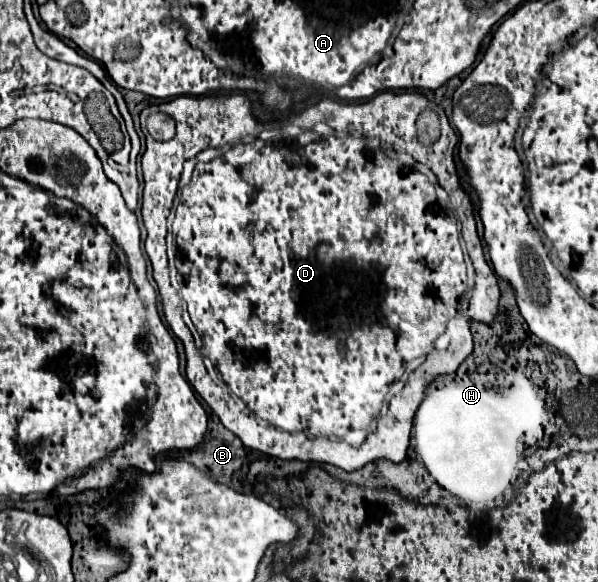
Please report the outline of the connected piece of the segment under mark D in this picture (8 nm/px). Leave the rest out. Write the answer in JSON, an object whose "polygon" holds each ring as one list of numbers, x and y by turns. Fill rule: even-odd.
{"polygon":[[380,92,380,94,376,94,376,96,374,96,374,98,370,98,370,100,366,100,366,102,358,102,358,104,350,104,350,102,338,102,338,100,332,100,332,98,324,98,324,100,320,100,320,102,318,102,318,104,314,104,314,106,308,106,308,108,304,108,304,110,302,110,302,114,296,114,296,116,290,116,290,118,286,118,286,122,290,122,290,124,296,124,296,126,300,126,300,128,304,128,304,132,302,132,302,134,298,134,298,136,284,136,284,134,282,134,282,132,280,132,280,134,276,134,276,138,274,138,274,140,262,140,262,138,258,138,258,135,259,135,259,134,260,134,260,133,261,133,261,131,262,131,262,130,263,130,263,129,264,129,264,124,263,124,263,123,261,123,261,122,258,122,258,120,256,120,256,118,254,118,254,116,252,116,252,104,250,104,250,100,248,100,248,98,246,98,246,96,242,96,242,94,232,94,232,96,180,96,180,98,174,98,174,100,170,100,170,102,164,102,164,104,158,104,158,106,148,106,148,108,146,108,146,110,142,110,142,114,140,114,140,122,142,122,142,130,144,130,144,134,146,134,146,152,144,152,144,156,142,156,142,172,144,172,144,198,142,198,142,222,144,222,144,226,146,226,146,230,148,230,148,238,146,238,146,246,144,246,144,248,146,248,146,254,148,254,148,258,150,258,150,262,152,262,152,276,154,276,154,280,156,280,156,284,158,284,158,292,160,292,160,298,162,298,162,304,164,304,164,316,166,316,166,320,168,320,168,324,170,324,170,328,172,328,172,332,174,332,174,334,176,334,176,336,178,336,178,338,180,338,180,340,182,340,182,342,184,342,184,348,186,348,186,358,188,358,188,366,186,366,186,376,188,376,188,382,190,382,190,384,192,384,192,386,194,386,194,388,196,388,196,392,198,392,198,394,200,394,200,396,202,396,202,400,204,400,204,402,206,402,206,404,208,404,208,406,210,406,210,408,212,408,212,410,214,410,214,412,216,412,216,416,218,416,218,418,220,418,220,422,222,422,222,424,224,424,224,426,226,426,226,428,228,428,228,430,230,430,230,432,234,432,234,434,236,434,236,436,238,436,238,438,240,438,240,440,242,440,242,442,244,442,244,446,248,446,248,448,252,448,252,450,260,450,260,452,264,452,264,454,268,454,268,456,276,456,276,458,282,458,282,460,302,460,302,462,309,462,309,463,311,463,311,462,312,462,312,463,315,463,315,464,322,464,322,463,327,463,327,464,334,464,334,466,338,466,338,468,342,468,342,470,346,470,346,472,352,472,352,470,358,470,358,468,362,468,362,466,364,466,364,464,368,464,368,462,372,462,372,460,376,460,376,458,388,458,388,460,392,460,392,462,402,462,402,460,404,460,404,458,406,458,406,450,408,450,408,442,410,442,410,430,412,430,412,418,414,418,414,414,416,414,416,410,418,410,418,406,420,406,420,404,422,404,422,400,424,400,424,392,426,392,426,388,428,388,428,386,430,386,430,384,432,384,432,382,434,382,434,380,436,380,436,378,438,378,438,376,442,376,442,374,452,374,452,372,456,372,456,370,458,370,458,366,460,366,460,364,462,364,462,362,464,362,464,360,466,360,466,358,468,358,468,356,470,356,470,354,472,354,472,332,470,332,470,324,472,324,472,322,484,322,484,324,492,324,492,322,494,322,494,318,496,318,496,314,498,314,498,302,500,302,500,288,498,288,498,276,496,276,496,274,494,274,494,270,492,270,492,268,490,268,490,266,488,266,488,262,486,262,486,258,484,258,484,248,482,248,482,242,480,242,480,238,478,238,478,232,476,232,476,220,474,220,474,206,472,206,472,200,470,200,470,196,468,196,468,192,466,192,466,190,464,190,464,188,462,188,462,186,460,186,460,184,458,184,458,180,460,180,460,178,458,178,458,172,456,172,456,168,454,168,454,148,456,148,456,144,458,144,458,136,456,136,456,132,454,132,454,128,452,128,452,126,450,126,450,124,448,124,448,118,446,118,446,116,444,116,444,112,442,112,442,110,440,110,440,108,436,108,436,110,438,110,438,114,440,114,440,122,442,122,442,136,440,136,440,138,438,138,438,140,436,140,436,142,434,142,434,144,424,144,424,143,422,143,422,142,420,142,420,140,419,140,419,138,418,138,418,132,417,132,417,137,416,137,416,134,414,134,414,128,416,128,416,118,418,118,418,114,420,114,420,112,422,112,422,110,424,110,424,108,430,108,430,106,432,106,432,102,428,102,428,100,426,100,426,96,424,96,424,94,418,94,418,92,400,92,400,94,396,94,396,92],[150,112,166,112,166,114,168,114,168,116,172,116,172,118,174,118,174,122,176,122,176,136,174,136,174,138,172,138,172,140,168,140,168,142,156,142,156,140,154,140,154,138,152,138,152,136,150,136,150,134,148,134,148,132,146,132,146,116,148,116,148,114,150,114],[316,122,326,122,326,124,330,124,330,126,332,126,332,130,336,130,336,132,344,132,344,134,346,134,346,136,336,136,336,134,330,134,330,136,326,136,326,138,322,138,322,136,318,136,318,134,316,134,316,132,314,132,314,130,308,130,308,128,312,128,312,126,314,126,314,124,316,124],[350,132,362,132,362,134,366,134,366,136,380,136,380,138,382,138,382,142,384,142,384,150,390,150,390,148,392,148,392,150,396,150,396,152,412,152,412,153,409,153,409,154,411,154,411,155,412,155,412,156,413,156,413,157,414,157,414,158,415,158,415,160,422,160,422,162,424,162,424,164,426,164,426,166,428,166,428,168,430,168,430,170,432,170,432,172,434,172,434,174,436,174,436,176,438,176,438,184,440,184,440,186,442,186,442,188,444,188,444,190,446,190,446,192,448,192,448,194,450,194,450,200,452,200,452,204,454,204,454,210,456,210,456,212,458,212,458,218,460,218,460,224,462,224,462,238,464,238,464,242,466,242,466,246,468,246,468,252,470,252,470,257,469,257,469,254,468,254,468,252,467,252,467,249,466,249,466,247,465,247,465,244,462,244,462,245,463,245,463,252,464,252,464,254,462,254,462,248,460,248,460,238,458,238,458,226,456,226,456,218,454,218,454,216,452,216,452,212,448,212,448,210,444,210,444,208,442,208,442,206,440,206,440,204,438,204,438,198,436,198,436,188,434,188,434,184,432,184,432,182,430,182,430,180,428,180,428,178,426,178,426,176,424,176,424,174,422,174,422,172,418,172,418,170,408,170,408,168,406,168,406,166,404,166,404,164,400,164,400,162,398,162,398,160,394,160,394,158,388,158,388,156,386,156,386,152,384,152,384,150,382,150,382,148,380,148,380,150,368,150,368,148,366,148,366,146,364,146,364,140,362,140,362,138,354,138,354,136,350,136],[246,134,250,134,250,136,253,136,253,137,254,137,254,140,252,140,252,142,242,142,242,138,243,138,243,137,245,137,245,136,246,136],[224,144,230,144,230,150,226,150,226,152,222,152,222,154,220,154,220,156,216,156,216,158,214,158,214,160,210,160,210,162,198,162,198,164,196,164,196,168,194,168,194,172,192,172,192,180,190,180,190,182,188,182,188,184,186,184,186,186,184,186,184,188,182,188,182,189,181,189,181,196,180,196,180,198,178,198,178,197,177,197,177,192,178,192,178,189,179,189,179,183,180,183,180,177,181,177,181,174,182,174,182,171,183,171,183,165,184,165,184,162,186,162,186,160,190,160,190,158,194,158,194,156,196,156,196,154,198,154,198,152,202,152,202,150,204,150,204,148,208,148,208,146,224,146],[166,228,167,228,167,229,168,229,168,233,169,233,169,232,170,232,170,231,171,231,171,232,174,232,174,238,175,238,175,236,176,236,176,240,175,240,175,241,174,241,174,244,167,244,167,240,166,240,166,238,167,238,167,235,168,235,168,233,166,233],[352,272,356,272,356,280,350,280,350,276,352,276],[348,280,350,280,350,302,352,302,352,306,354,306,354,310,336,310,336,312,342,312,342,314,338,314,338,320,340,320,340,322,338,322,338,324,336,324,336,330,332,330,332,326,334,326,334,324,330,324,330,320,332,320,332,318,330,318,330,316,334,316,334,312,332,312,332,314,328,314,328,312,324,312,324,308,328,308,328,304,336,304,336,300,340,300,340,296,344,296,344,284,348,284],[468,283,469,283,469,284,470,284,470,286,471,286,471,285,472,285,472,284,473,284,473,283,474,283,474,288,472,288,472,300,470,300,470,306,468,306,468,310,466,310,466,312,462,312,462,314,457,314,457,315,456,315,456,312,458,312,458,302,460,302,460,298,462,298,462,294,464,294,464,292,466,292,466,290,468,290],[442,334,444,334,444,335,446,335,446,337,447,337,447,338,448,338,448,340,449,340,449,345,448,345,448,350,437,350,437,347,436,347,436,349,435,349,435,350,434,350,434,340,435,340,435,341,439,341,439,340,440,340,440,339,441,339,441,337,439,337,439,338,438,338,438,336,442,336],[420,356,424,356,424,361,425,361,425,360,426,360,426,362,424,362,424,364,420,364,420,365,419,365,419,366,418,366,418,367,417,367,417,368,416,368,416,370,414,370,414,374,410,374,410,378,407,378,407,380,408,380,408,384,406,384,406,383,407,383,407,380,406,380,406,381,405,381,405,384,404,384,404,383,403,383,403,381,402,381,402,376,403,376,403,375,402,375,402,374,404,374,404,370,406,370,406,366,408,366,408,364,410,364,410,362,412,362,412,360,414,360,414,358,420,358],[206,360,208,360,208,361,210,361,210,362,212,362,212,364,214,364,214,366,216,366,216,368,218,368,218,375,219,375,219,376,218,376,218,378,219,378,219,382,218,382,218,383,216,383,216,382,214,382,214,380,212,380,212,378,210,378,210,376,208,376,208,372,206,372,206,366,204,366,204,361,206,361],[384,400,386,400,386,402,387,402,387,411,388,411,388,414,385,414,385,412,386,412,386,408,385,408,385,410,384,410,384,409,382,409,382,412,380,412,380,408,382,408,382,404,384,404]]}

